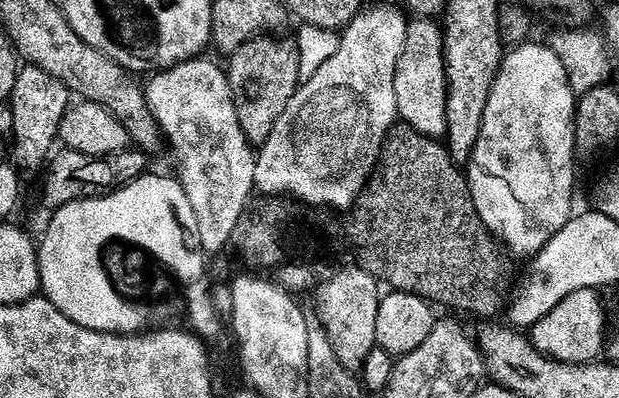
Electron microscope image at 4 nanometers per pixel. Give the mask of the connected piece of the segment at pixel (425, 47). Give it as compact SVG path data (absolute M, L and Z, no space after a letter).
M414 19L406 26L404 55L396 63L396 107L399 118L424 137L445 138L448 131L448 91L443 30L433 20Z

